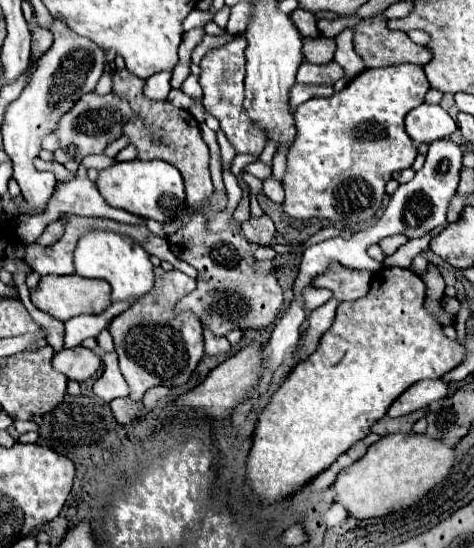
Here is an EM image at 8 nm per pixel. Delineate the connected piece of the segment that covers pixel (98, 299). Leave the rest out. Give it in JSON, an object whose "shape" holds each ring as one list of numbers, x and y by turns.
{"shape":[[78,274,42,276,38,288,30,294,36,308,52,314,60,322,66,322,66,320,80,316,80,314,102,314,112,304,110,296,112,296,112,290,106,280,90,280,90,278,82,278]]}

